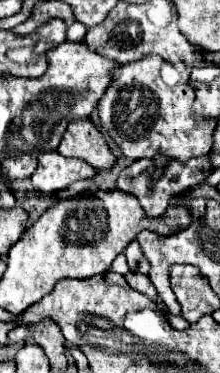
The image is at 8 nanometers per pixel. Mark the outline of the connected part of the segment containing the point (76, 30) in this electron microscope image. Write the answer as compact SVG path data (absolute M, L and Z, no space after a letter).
M75 21L73 25L69 25L69 31L67 31L67 39L69 39L69 41L83 41L85 33L87 33L87 27L85 27L83 23Z

